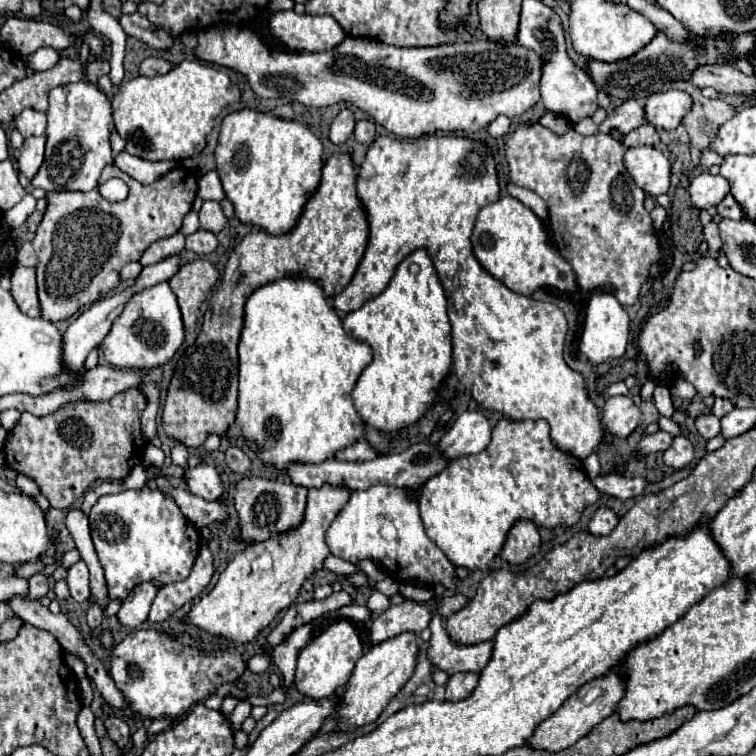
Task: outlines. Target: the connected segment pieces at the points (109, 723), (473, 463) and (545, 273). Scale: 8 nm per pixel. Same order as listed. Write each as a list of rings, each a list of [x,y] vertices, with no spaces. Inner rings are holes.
[[[109,716],[105,720],[105,728],[107,728],[107,738],[113,740],[119,748],[125,748],[125,744],[129,742],[131,738],[131,732],[129,732],[129,726],[123,718],[117,718],[117,716]]]
[[[499,420],[493,428],[489,446],[475,454],[463,456],[447,464],[447,468],[429,478],[419,498],[419,512],[427,536],[445,552],[453,566],[467,570],[489,570],[495,556],[501,552],[509,530],[519,520],[531,520],[539,528],[571,528],[579,522],[583,510],[599,498],[597,488],[583,470],[583,460],[561,452],[549,436],[545,420]]]
[[[505,196],[479,210],[475,228],[471,234],[473,254],[479,264],[509,290],[517,294],[533,294],[541,286],[553,286],[563,292],[575,290],[575,274],[571,266],[553,250],[543,222],[517,198]],[[551,266],[551,270],[549,270]],[[555,266],[555,270],[553,270]],[[539,270],[539,276],[537,276]]]

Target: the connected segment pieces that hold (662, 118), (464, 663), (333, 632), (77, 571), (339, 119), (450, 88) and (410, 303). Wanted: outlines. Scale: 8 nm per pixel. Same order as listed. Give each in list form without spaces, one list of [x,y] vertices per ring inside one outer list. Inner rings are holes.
[[[665,90],[645,98],[645,118],[651,126],[673,130],[691,108],[691,96],[681,90]]]
[[[433,612],[429,630],[431,630],[431,640],[429,640],[427,658],[431,660],[431,664],[435,668],[439,668],[451,676],[455,672],[477,672],[479,674],[487,666],[487,662],[491,658],[493,642],[481,642],[481,644],[473,644],[473,646],[453,644],[449,640],[437,612]]]
[[[339,620],[331,624],[323,634],[313,638],[299,654],[297,670],[295,670],[295,688],[313,700],[323,700],[333,696],[339,688],[343,688],[355,668],[355,662],[363,654],[363,647],[357,630],[349,620]]]
[[[79,560],[77,564],[73,564],[69,568],[67,584],[69,584],[71,596],[77,602],[85,602],[85,600],[91,598],[91,590],[89,590],[89,570],[87,570],[87,564],[83,560]]]
[[[349,108],[341,110],[341,112],[335,116],[333,124],[331,124],[331,134],[329,134],[331,142],[333,142],[333,144],[341,144],[341,142],[345,142],[345,140],[353,134],[353,128],[355,128],[353,112],[351,112]]]
[[[217,24],[199,32],[199,48],[195,48],[195,56],[199,56],[199,60],[241,72],[247,76],[251,90],[259,98],[285,98],[313,108],[347,102],[365,110],[377,124],[401,138],[419,138],[421,134],[433,134],[437,130],[471,134],[485,128],[501,114],[509,118],[521,116],[535,102],[539,102],[541,96],[539,78],[543,60],[533,50],[527,50],[519,44],[499,44],[493,40],[461,44],[451,42],[435,48],[397,48],[371,38],[347,36],[333,50],[309,54],[269,48],[255,36],[253,30],[245,26]],[[289,78],[293,78],[297,86],[289,86]]]
[[[415,250],[413,254],[409,254],[397,266],[389,286],[377,298],[365,302],[363,308],[349,312],[343,318],[343,328],[351,338],[367,342],[373,350],[373,362],[363,370],[353,388],[353,404],[361,420],[367,426],[373,426],[375,430],[385,434],[393,434],[417,424],[427,414],[427,410],[437,402],[439,390],[453,368],[447,298],[427,250]]]

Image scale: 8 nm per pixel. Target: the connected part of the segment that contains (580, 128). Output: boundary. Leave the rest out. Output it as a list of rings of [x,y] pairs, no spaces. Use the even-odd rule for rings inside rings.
[[[587,117],[580,120],[573,126],[574,130],[582,135],[590,136],[599,132],[598,126],[593,122],[592,118]]]

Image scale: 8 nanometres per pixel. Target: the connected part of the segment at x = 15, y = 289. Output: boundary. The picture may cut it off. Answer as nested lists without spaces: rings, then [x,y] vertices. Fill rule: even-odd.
[[[17,266],[11,276],[9,292],[23,314],[27,314],[31,318],[37,318],[41,314],[39,298],[37,298],[37,284],[35,284],[35,268]]]

